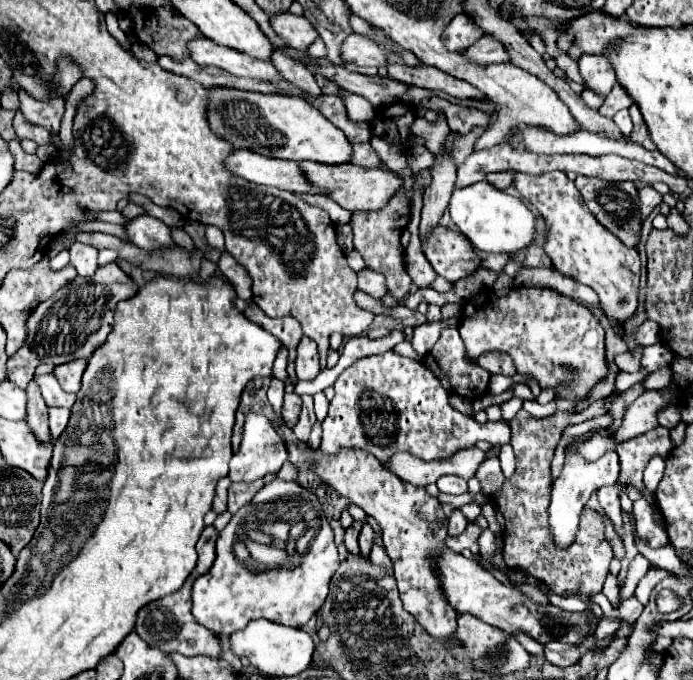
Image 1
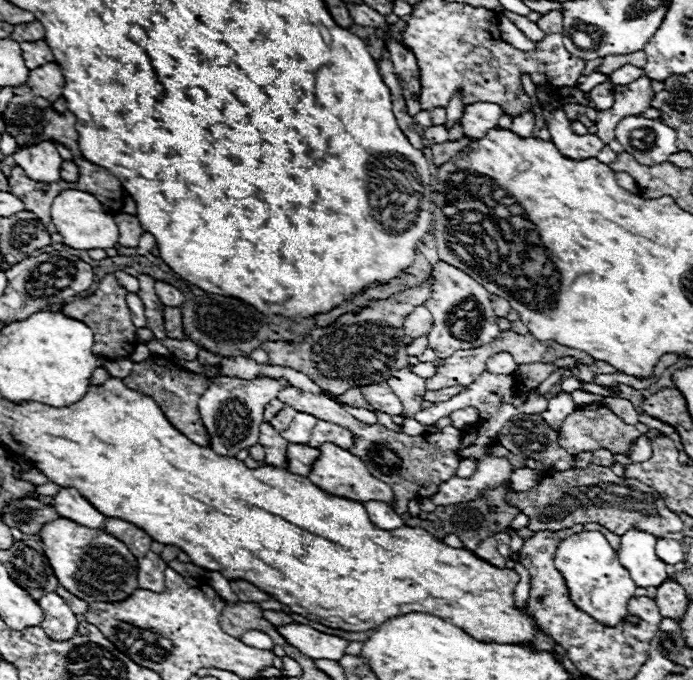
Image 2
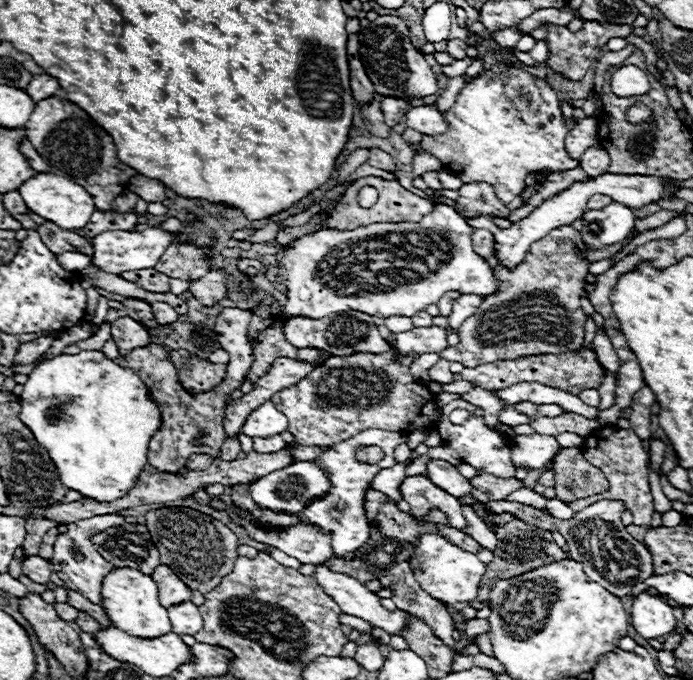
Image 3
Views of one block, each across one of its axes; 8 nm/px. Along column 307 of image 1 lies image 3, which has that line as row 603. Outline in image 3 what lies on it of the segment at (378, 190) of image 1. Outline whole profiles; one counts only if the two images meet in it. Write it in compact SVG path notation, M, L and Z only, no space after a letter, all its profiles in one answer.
M160 564L160 566L156 566L152 578L158 586L158 598L164 604L164 608L174 606L176 602L192 600L192 590L172 572L172 568Z

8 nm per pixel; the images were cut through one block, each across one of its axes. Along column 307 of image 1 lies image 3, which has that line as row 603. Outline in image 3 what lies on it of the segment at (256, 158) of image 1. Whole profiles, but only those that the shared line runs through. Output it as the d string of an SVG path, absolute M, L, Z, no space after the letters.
M182 602L182 604L170 606L168 616L170 616L170 622L172 622L172 632L174 634L194 636L202 626L200 610L192 602Z

